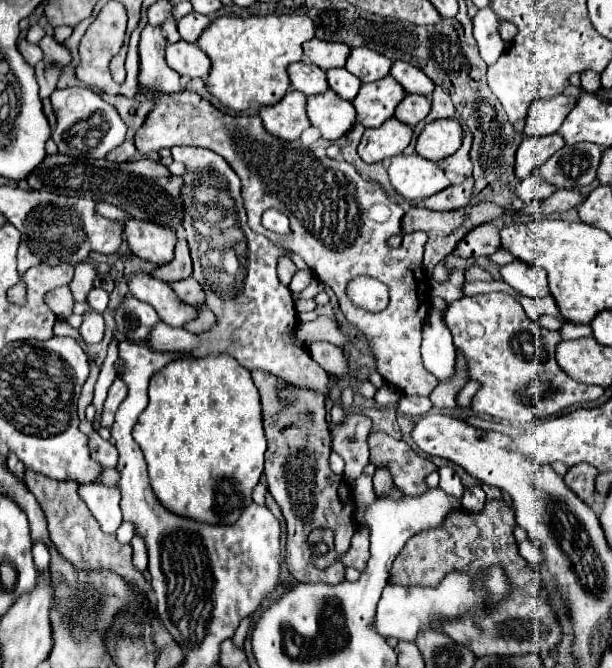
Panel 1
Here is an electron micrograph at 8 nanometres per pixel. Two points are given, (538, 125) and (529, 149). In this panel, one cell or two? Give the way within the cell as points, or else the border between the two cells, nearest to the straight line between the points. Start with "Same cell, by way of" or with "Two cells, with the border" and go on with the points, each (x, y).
Two cells, with the border (523, 135), (543, 137), (546, 135), (554, 135), (554, 133), (558, 132)

